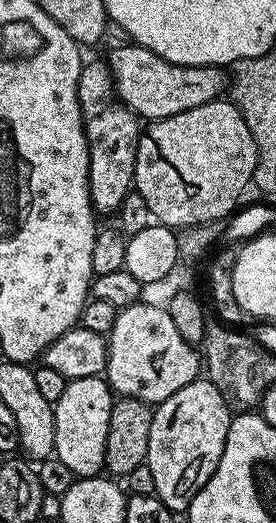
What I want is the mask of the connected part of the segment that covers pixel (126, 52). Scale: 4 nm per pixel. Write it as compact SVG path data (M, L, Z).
M128 43L107 56L114 88L131 111L147 121L173 117L220 98L228 90L229 75L223 67L186 67L165 61L148 47Z

